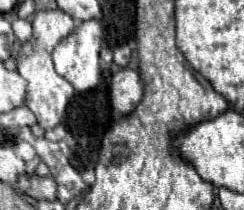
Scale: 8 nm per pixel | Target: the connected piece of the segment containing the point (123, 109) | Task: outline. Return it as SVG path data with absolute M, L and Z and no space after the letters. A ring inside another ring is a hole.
M120 69L112 77L110 105L114 115L128 115L144 97L144 81L136 69Z

